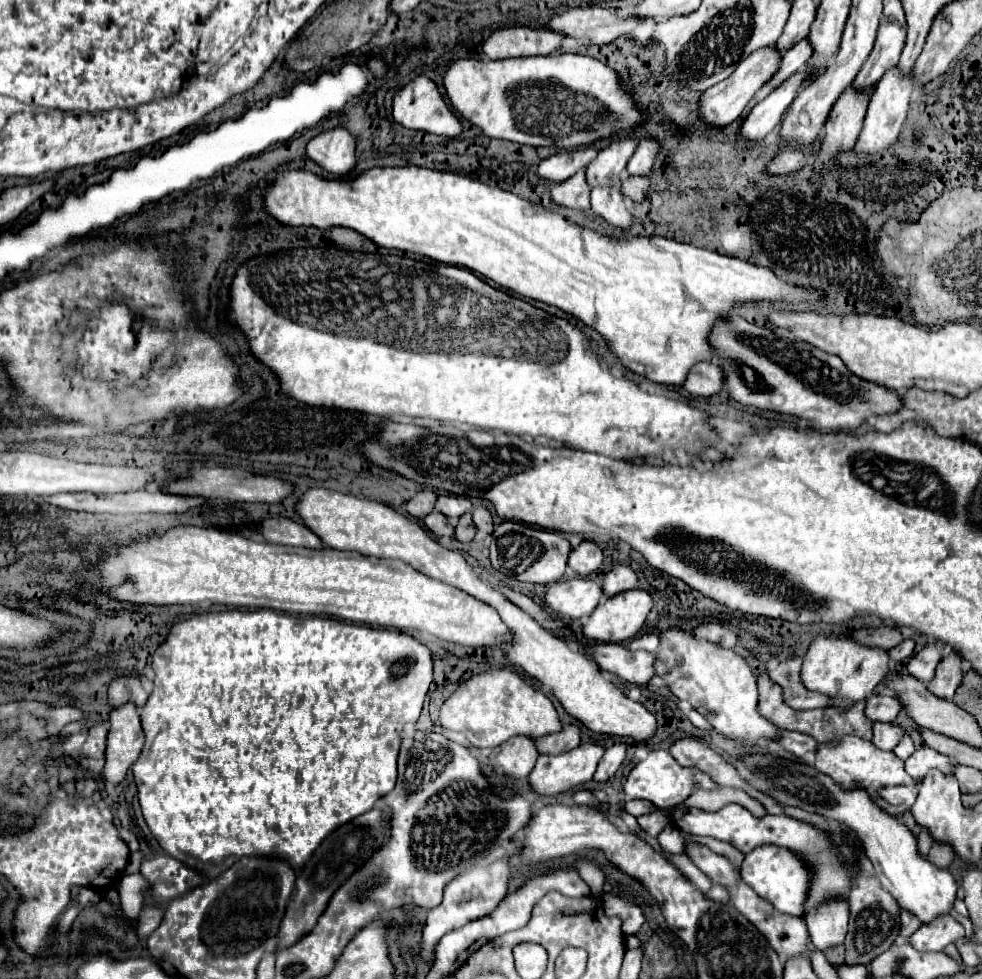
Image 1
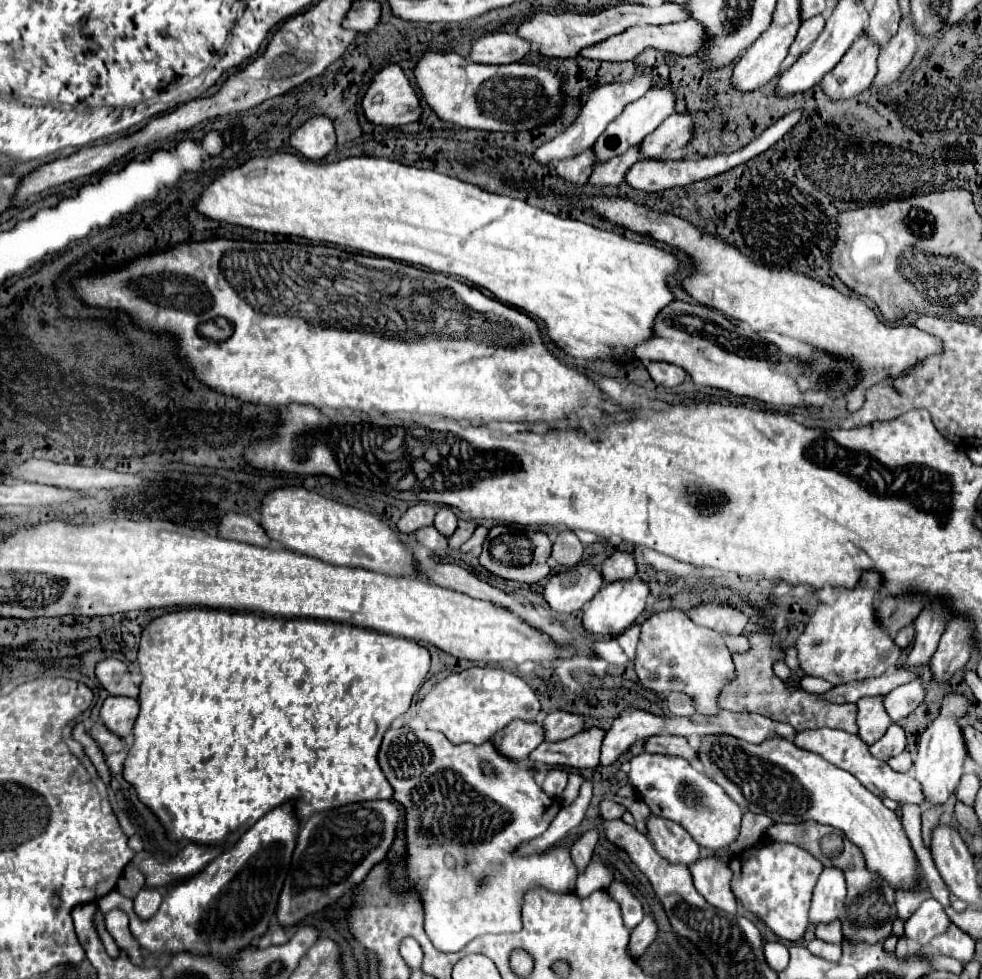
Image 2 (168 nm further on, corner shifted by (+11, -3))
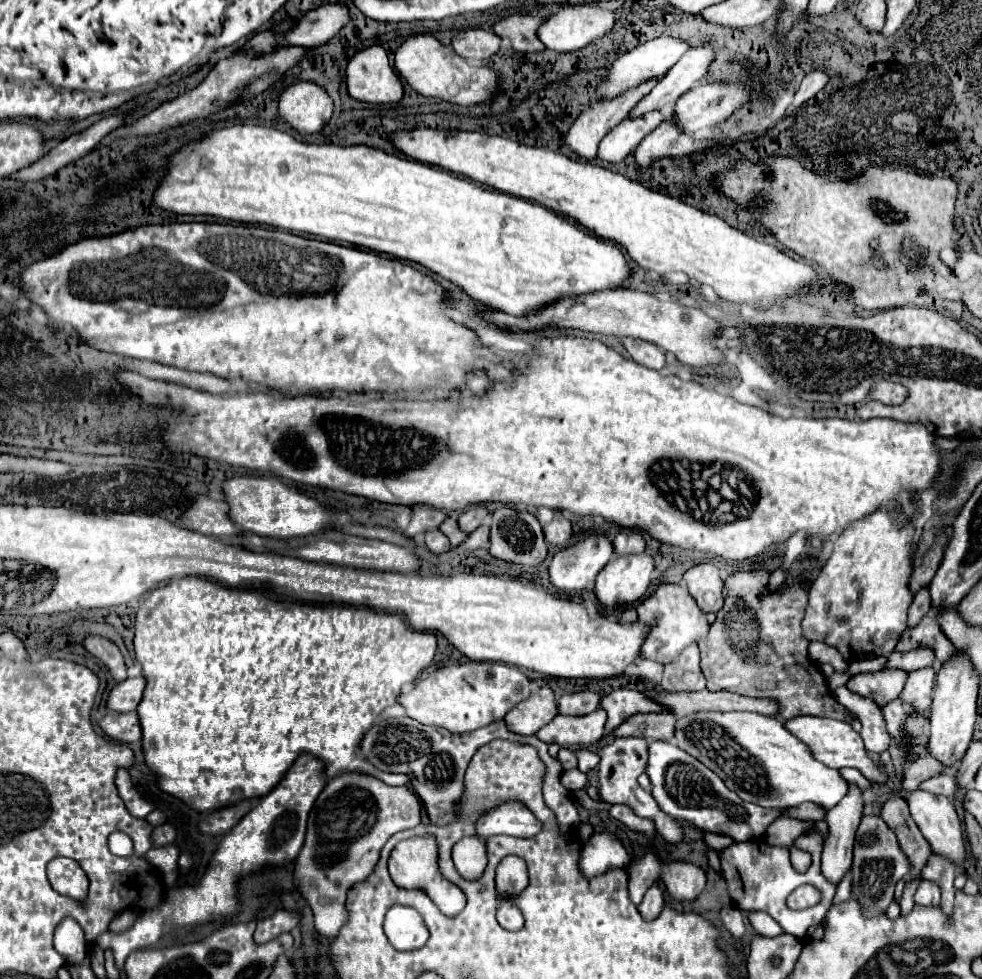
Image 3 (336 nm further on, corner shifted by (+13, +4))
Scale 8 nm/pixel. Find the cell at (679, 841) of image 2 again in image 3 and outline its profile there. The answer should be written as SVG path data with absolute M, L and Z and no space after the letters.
M629 736L629 738L615 738L611 744L599 748L599 756L601 756L601 762L599 762L599 796L601 800L609 802L609 804L629 804L635 814L643 816L643 818L653 818L655 822L655 828L657 832L669 842L669 844L675 844L675 842L681 842L683 840L683 822L667 816L659 806L657 802L653 800L651 792L643 790L637 782L637 778L645 772L647 768L647 740L641 738L641 736Z

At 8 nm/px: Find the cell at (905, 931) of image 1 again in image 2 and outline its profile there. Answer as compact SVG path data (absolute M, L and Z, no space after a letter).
M899 891L897 893L897 917L907 921L927 897L929 897L927 891L919 891L919 895L907 895L907 893Z

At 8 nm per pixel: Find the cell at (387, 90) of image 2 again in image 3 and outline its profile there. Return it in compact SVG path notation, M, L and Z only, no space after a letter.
M369 46L355 52L345 70L347 92L351 98L367 104L397 104L403 98L403 84L389 66L387 52L381 46Z

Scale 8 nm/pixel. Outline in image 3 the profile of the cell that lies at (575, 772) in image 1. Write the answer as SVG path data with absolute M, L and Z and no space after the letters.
M597 708L585 716L565 716L565 714L557 714L549 724L545 724L539 732L537 738L541 738L543 742L551 744L557 742L559 746L589 746L593 742L597 742L603 736L603 728L605 728L605 720L607 714L603 708Z

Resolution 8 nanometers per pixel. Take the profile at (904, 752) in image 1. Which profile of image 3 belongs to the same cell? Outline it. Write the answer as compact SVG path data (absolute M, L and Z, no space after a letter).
M845 686L835 688L833 696L837 702L841 702L841 706L851 710L861 720L863 724L861 736L865 740L865 748L875 754L885 752L889 748L891 738L889 738L889 732L885 728L885 722L877 704L870 697L859 696L851 690L845 690Z

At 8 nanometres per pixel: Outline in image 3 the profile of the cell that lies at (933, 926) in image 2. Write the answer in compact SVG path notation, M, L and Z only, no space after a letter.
M923 880L923 882L919 884L917 894L915 894L915 902L917 902L917 904L933 906L933 904L939 904L939 898L941 898L941 888L939 888L935 882Z

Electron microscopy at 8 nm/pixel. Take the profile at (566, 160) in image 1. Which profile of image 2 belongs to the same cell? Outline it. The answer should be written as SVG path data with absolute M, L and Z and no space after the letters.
M647 75L643 77L637 77L633 81L623 81L623 83L609 83L609 85L603 85L595 91L589 93L585 105L581 107L579 115L577 115L577 121L565 131L561 133L559 137L555 137L553 141L541 145L535 153L533 153L533 159L541 165L541 167L547 167L549 163L557 163L559 159L569 159L569 157L575 157L587 149L591 149L591 145L595 143L595 139L603 133L603 129L607 127L607 123L619 115L619 111L623 111L623 107L635 99L639 99L641 95L647 93L647 89L651 89L651 79Z

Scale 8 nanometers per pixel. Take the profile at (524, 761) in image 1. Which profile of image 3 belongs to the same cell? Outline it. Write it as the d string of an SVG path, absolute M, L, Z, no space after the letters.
M541 686L537 692L531 692L529 698L525 698L521 704L511 708L505 716L507 728L529 736L537 734L541 726L545 726L549 720L557 716L557 698L549 686Z

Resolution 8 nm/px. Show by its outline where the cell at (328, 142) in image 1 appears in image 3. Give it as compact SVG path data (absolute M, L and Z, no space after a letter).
M295 82L279 96L279 116L299 134L315 134L331 118L333 100L315 82Z

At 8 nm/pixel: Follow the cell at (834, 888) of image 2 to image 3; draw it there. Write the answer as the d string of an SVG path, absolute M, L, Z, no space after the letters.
M849 784L849 792L845 798L835 804L827 812L827 826L829 826L829 840L825 840L821 870L823 876L829 878L833 884L841 882L841 876L851 868L853 860L853 842L855 832L863 816L863 792L857 784Z

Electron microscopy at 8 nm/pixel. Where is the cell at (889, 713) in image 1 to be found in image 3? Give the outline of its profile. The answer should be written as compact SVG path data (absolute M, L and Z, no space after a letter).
M921 668L909 674L909 680L901 692L901 700L911 704L917 712L925 712L931 706L931 692L935 688L935 670Z

